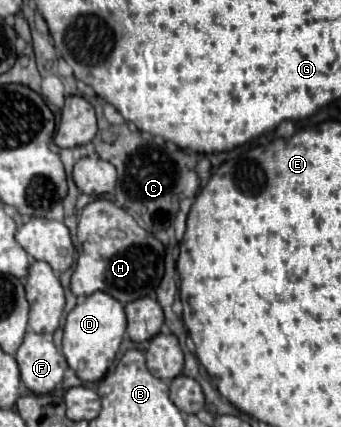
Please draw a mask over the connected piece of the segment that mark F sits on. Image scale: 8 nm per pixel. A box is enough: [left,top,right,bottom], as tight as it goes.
[16,331,68,395]

